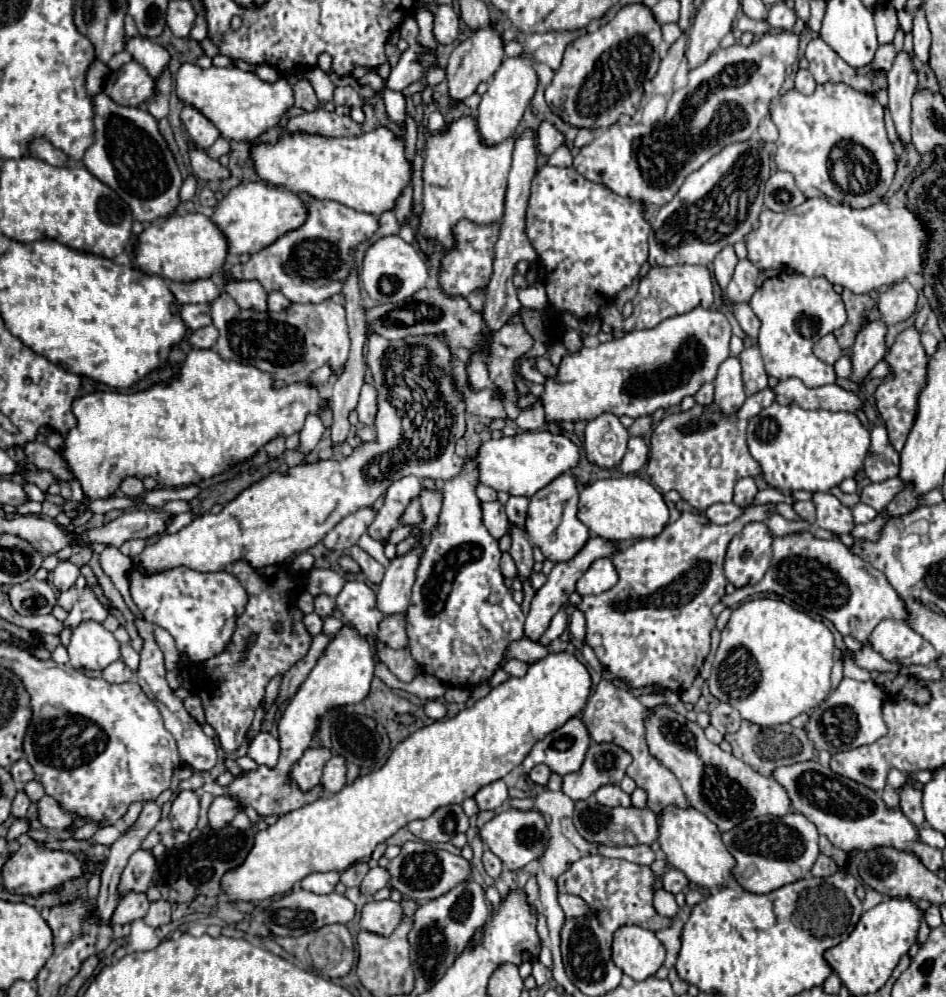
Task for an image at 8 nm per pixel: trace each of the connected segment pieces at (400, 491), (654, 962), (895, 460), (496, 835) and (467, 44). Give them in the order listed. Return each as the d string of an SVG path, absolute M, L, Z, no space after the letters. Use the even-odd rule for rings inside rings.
M405 476L401 480L395 480L385 492L383 508L377 512L375 520L367 530L369 536L377 542L387 542L389 534L399 526L399 520L407 510L409 502L419 496L423 486L435 488L435 480L417 478L417 476Z
M621 926L613 936L613 962L633 980L653 976L665 960L665 948L651 930Z
M875 424L871 428L871 448L865 458L863 470L871 482L885 482L899 474L899 454L889 444L883 424Z
M509 808L509 810L503 810L501 814L497 814L493 820L489 820L481 828L481 840L503 862L505 868L519 870L519 868L523 868L531 860L537 860L543 854L543 850L545 850L545 830L547 830L547 824L545 824L545 820L539 812L533 812L533 810L521 812L521 810Z
M493 22L485 28L473 30L473 34L463 44L459 44L449 56L449 64L447 64L449 96L455 102L461 102L463 98L471 96L481 82L487 82L497 72L497 68L501 66L503 56L505 56L503 54L503 40L501 40L501 34L497 32Z

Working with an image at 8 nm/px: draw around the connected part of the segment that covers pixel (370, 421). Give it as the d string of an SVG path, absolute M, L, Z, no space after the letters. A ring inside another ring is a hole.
M363 384L359 404L357 404L357 414L359 414L361 424L373 426L377 410L379 410L379 406L377 406L377 390L371 384Z

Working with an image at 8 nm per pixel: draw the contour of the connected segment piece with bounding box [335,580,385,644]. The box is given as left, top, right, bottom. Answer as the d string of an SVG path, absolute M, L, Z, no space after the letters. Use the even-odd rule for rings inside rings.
M347 582L335 598L335 604L343 612L347 622L353 624L361 634L365 634L371 644L377 640L379 622L385 618L385 614L377 608L375 592L365 582Z

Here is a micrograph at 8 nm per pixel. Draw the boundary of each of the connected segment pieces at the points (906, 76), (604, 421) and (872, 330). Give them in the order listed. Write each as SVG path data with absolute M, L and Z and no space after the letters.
M897 54L893 68L887 72L889 110L903 144L911 142L911 98L917 88L917 74L907 54Z
M601 414L597 420L587 422L585 428L585 454L587 460L601 468L619 466L627 452L629 432L613 414Z
M869 322L855 338L853 350L851 350L851 362L853 362L853 370L851 370L851 382L859 384L869 372L871 368L883 360L885 356L885 332L887 326L881 322Z

